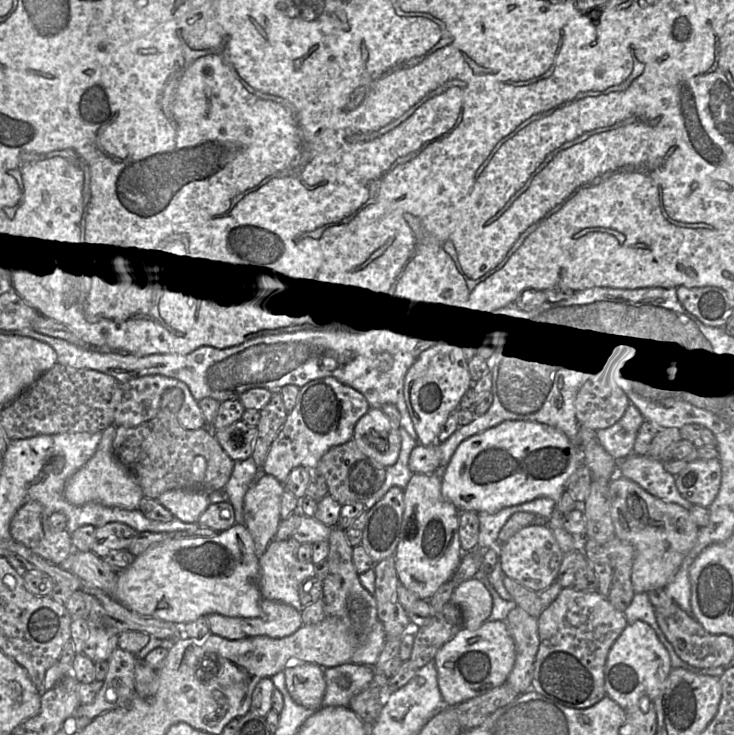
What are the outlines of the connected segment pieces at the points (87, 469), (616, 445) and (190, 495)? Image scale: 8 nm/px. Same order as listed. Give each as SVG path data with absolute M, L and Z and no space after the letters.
M111 424L102 431L101 440L94 455L67 480L64 486L64 497L69 503L80 506L88 502L98 502L105 506L126 510L138 509L144 494L135 478L113 452L116 428Z
M631 403L618 422L596 431L598 439L614 459L622 461L633 454L637 433L644 420L637 406Z
M172 489L157 498L172 515L184 522L196 523L210 505L208 494L187 489Z

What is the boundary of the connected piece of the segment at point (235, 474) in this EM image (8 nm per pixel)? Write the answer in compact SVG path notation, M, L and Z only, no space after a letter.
M252 456L245 460L234 461L234 467L230 479L224 489L229 497L229 502L233 505L235 512L235 522L244 523L244 496L258 476L258 467Z

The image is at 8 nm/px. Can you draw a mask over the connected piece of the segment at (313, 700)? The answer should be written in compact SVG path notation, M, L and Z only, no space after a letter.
M292 663L283 672L287 691L297 704L315 710L323 707L326 680L321 666L311 663Z

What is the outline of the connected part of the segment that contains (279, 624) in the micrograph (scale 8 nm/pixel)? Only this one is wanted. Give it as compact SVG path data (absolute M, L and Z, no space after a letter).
M262 599L261 614L258 617L228 617L217 613L205 617L210 632L228 640L255 636L284 638L303 625L300 611L288 604L269 599Z

